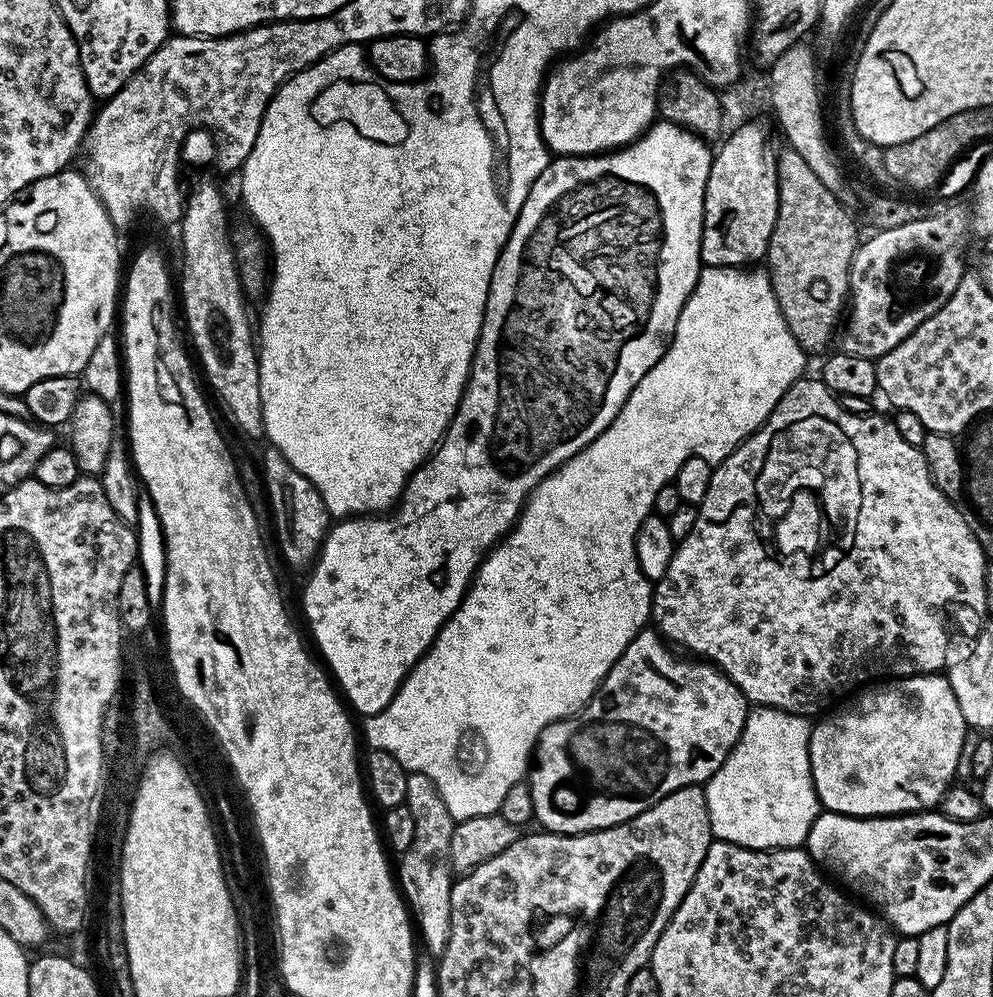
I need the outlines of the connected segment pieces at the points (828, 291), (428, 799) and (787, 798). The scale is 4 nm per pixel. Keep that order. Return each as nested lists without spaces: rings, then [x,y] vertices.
[[[791,150],[781,151],[776,169],[778,170],[780,202],[776,225],[768,243],[766,271],[772,283],[774,298],[790,326],[790,334],[794,334],[794,338],[805,353],[812,354],[812,352],[822,351],[832,339],[832,343],[837,339],[838,329],[842,324],[840,311],[843,310],[844,303],[847,305],[850,300],[849,276],[858,245],[856,224],[852,221],[851,214],[844,209],[847,207],[840,197],[826,190],[822,182],[818,182],[818,174],[814,174],[814,170],[806,166],[802,154]]]
[[[409,772],[406,778],[406,798],[403,804],[414,817],[414,842],[399,857],[398,887],[414,917],[418,936],[433,954],[443,952],[450,932],[450,890],[454,883],[454,873],[450,862],[450,834],[453,819],[442,794],[434,787],[434,782],[426,774]]]
[[[759,706],[749,711],[742,734],[726,762],[722,762],[719,770],[703,785],[715,839],[761,850],[799,848],[807,841],[810,826],[822,811],[810,770],[812,729],[813,725],[806,716]]]

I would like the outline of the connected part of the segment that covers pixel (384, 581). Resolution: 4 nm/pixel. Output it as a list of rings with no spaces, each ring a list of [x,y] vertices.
[[[661,119],[653,123],[644,135],[622,148],[594,156],[556,156],[549,159],[546,170],[542,170],[534,186],[530,186],[530,194],[526,194],[526,202],[522,202],[516,225],[508,235],[508,242],[494,266],[484,307],[484,321],[480,327],[480,341],[476,343],[476,353],[472,359],[472,372],[468,376],[468,384],[464,388],[464,396],[460,400],[458,410],[444,432],[444,439],[440,441],[431,457],[409,476],[408,483],[404,485],[404,492],[391,514],[384,514],[379,518],[372,514],[354,516],[333,523],[320,547],[319,555],[307,573],[308,581],[304,584],[304,616],[308,619],[308,628],[324,655],[323,663],[327,671],[339,687],[340,684],[344,687],[343,695],[346,700],[348,695],[349,700],[347,703],[353,709],[356,707],[358,711],[364,712],[365,717],[378,714],[392,701],[394,694],[400,689],[400,684],[407,678],[409,670],[419,662],[420,657],[434,642],[444,621],[448,620],[464,601],[468,585],[471,584],[472,577],[476,575],[476,569],[484,561],[484,557],[512,531],[512,525],[520,517],[525,500],[536,489],[538,482],[542,482],[555,468],[562,467],[566,461],[574,458],[574,454],[594,442],[594,438],[598,438],[598,434],[602,434],[602,430],[606,430],[606,426],[614,422],[634,386],[642,382],[644,375],[660,361],[662,354],[668,349],[668,342],[682,314],[682,306],[690,298],[700,277],[704,199],[713,155],[713,149],[696,133]]]

